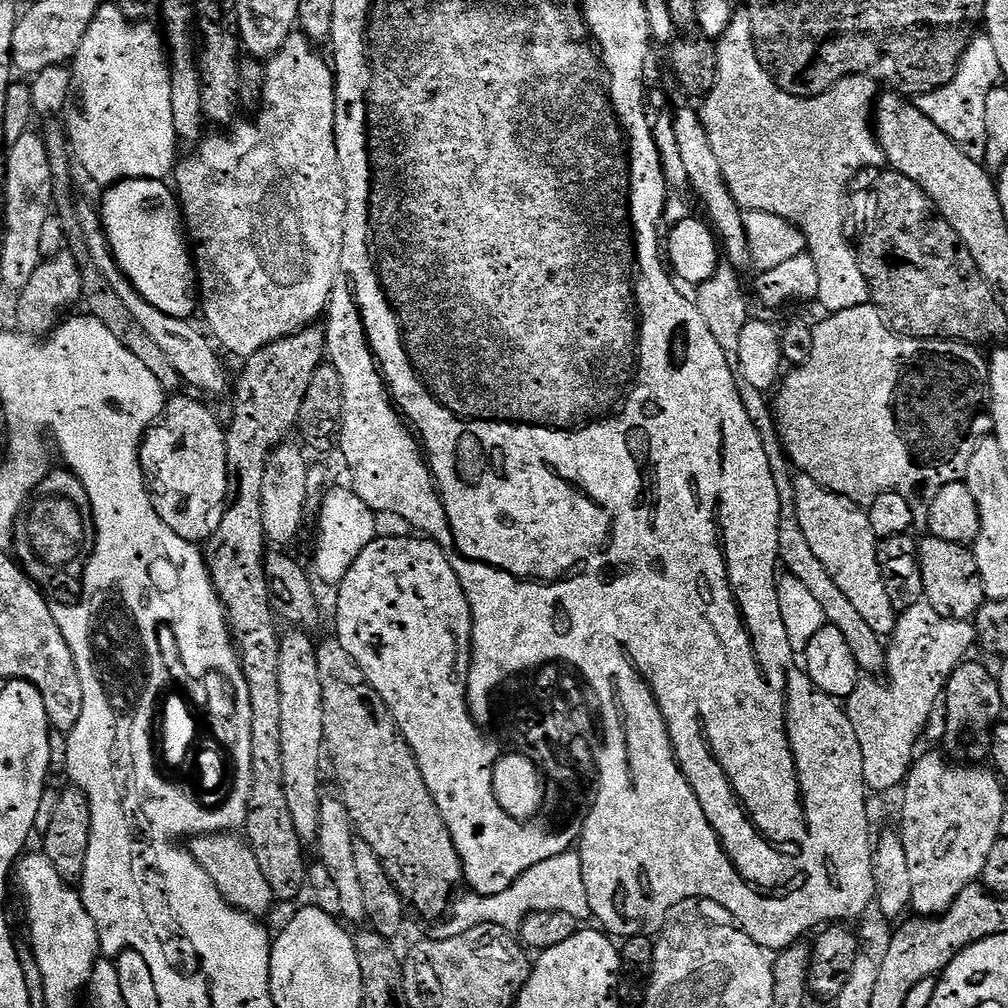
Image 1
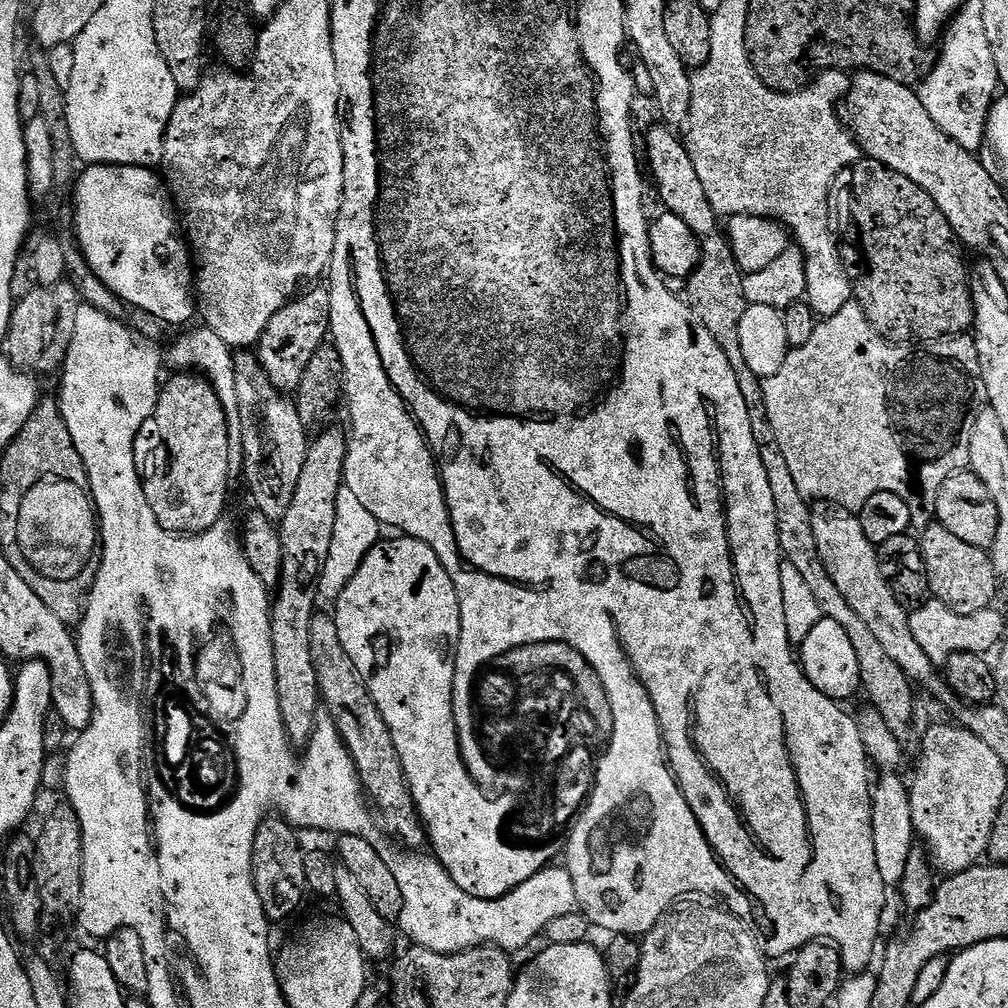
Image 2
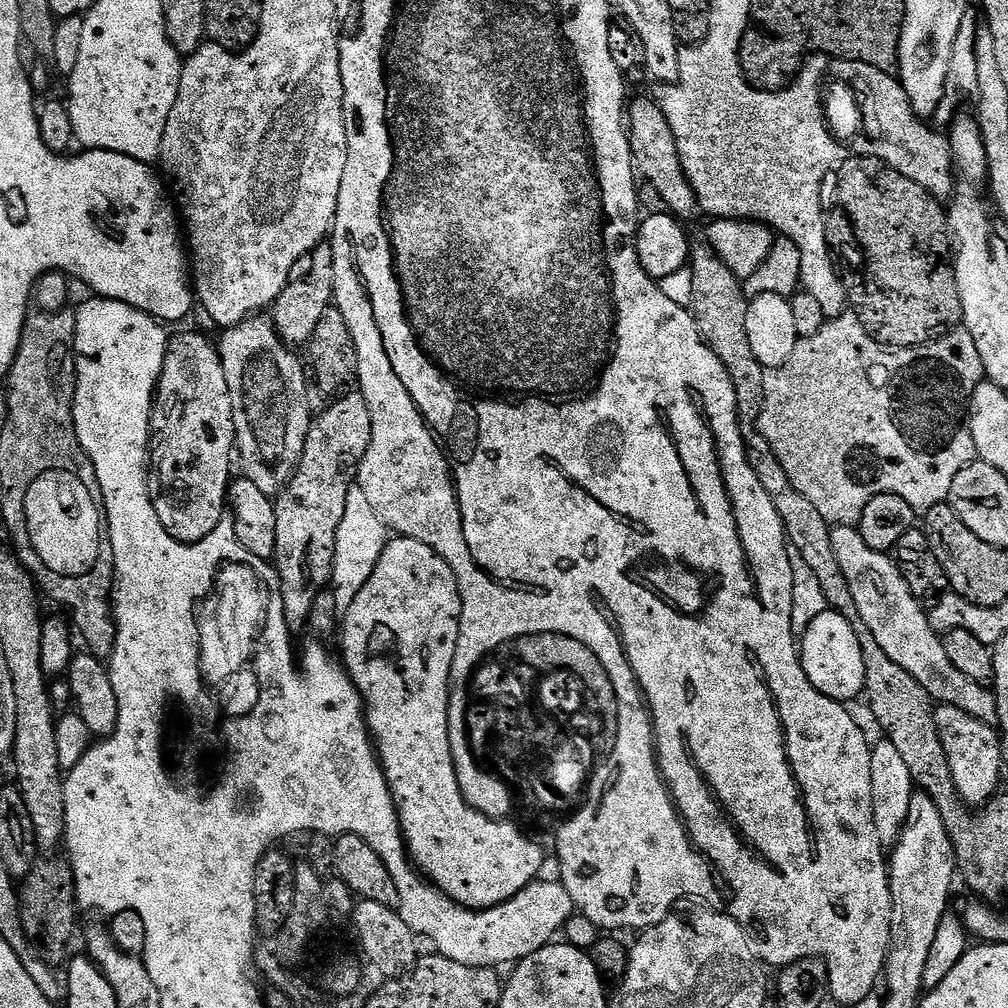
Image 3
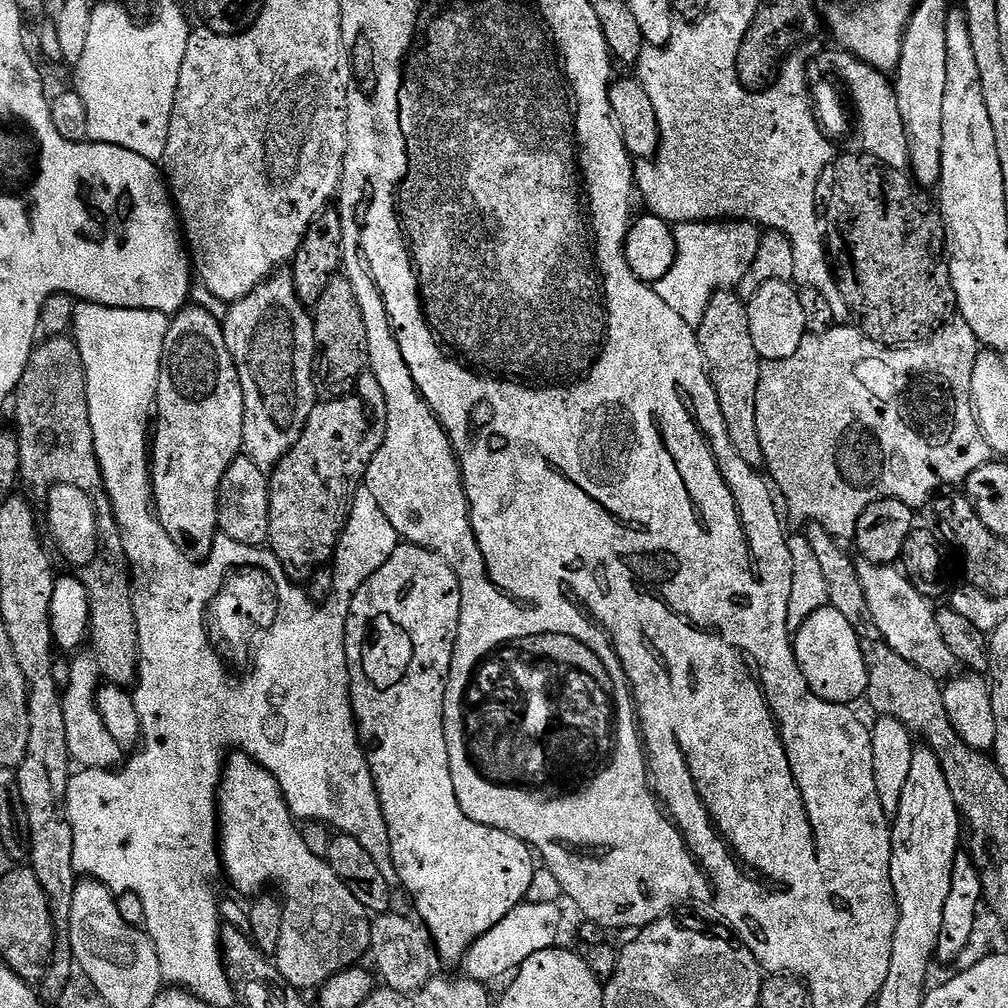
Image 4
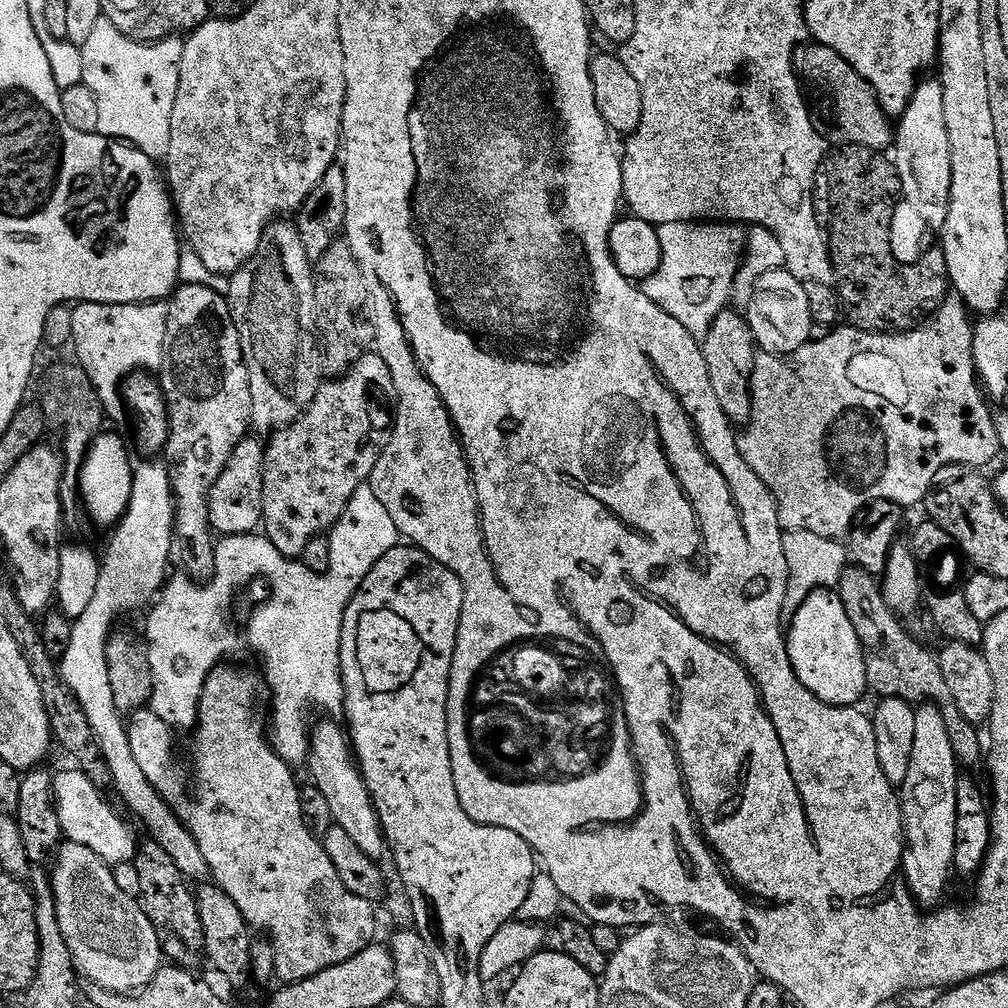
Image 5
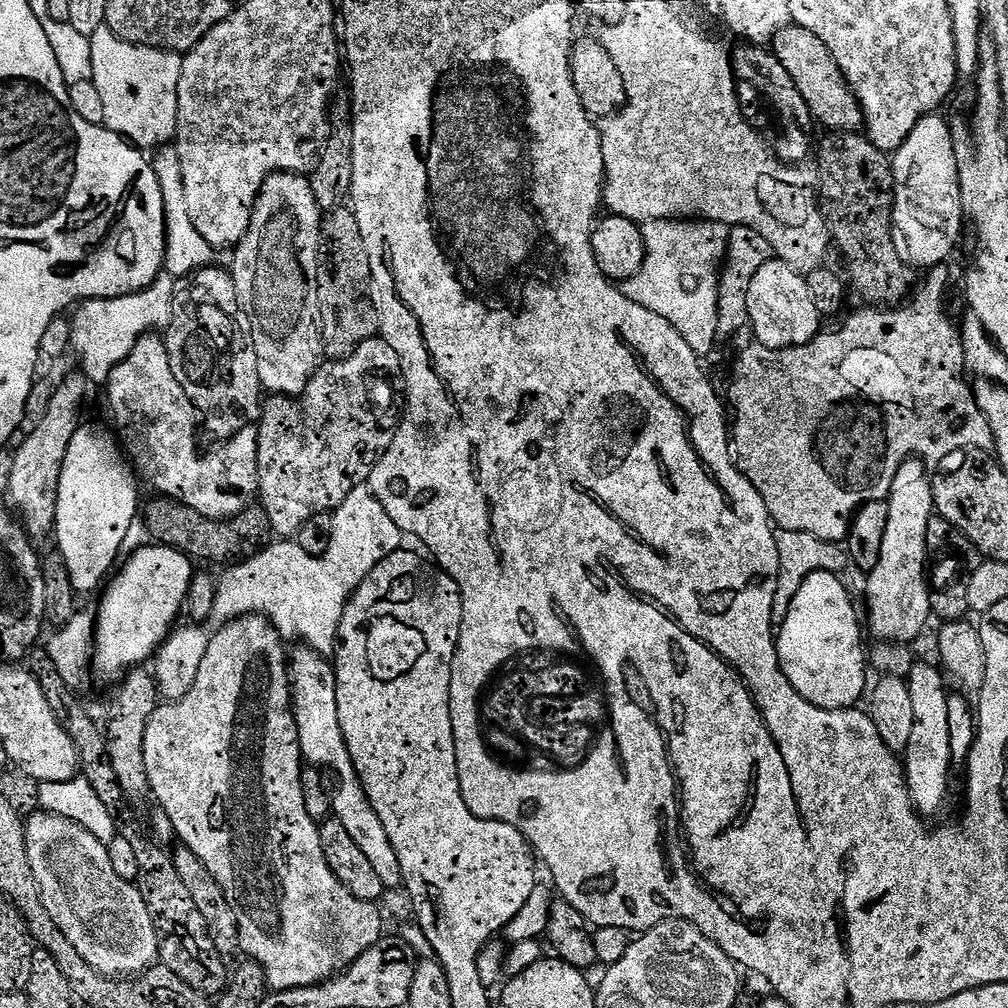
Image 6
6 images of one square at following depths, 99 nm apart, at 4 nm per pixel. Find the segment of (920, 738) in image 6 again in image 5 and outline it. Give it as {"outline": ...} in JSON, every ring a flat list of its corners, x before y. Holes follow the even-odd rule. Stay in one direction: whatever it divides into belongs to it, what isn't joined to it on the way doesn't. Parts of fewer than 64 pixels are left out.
{"outline":[[932,702,921,703,916,708,914,718,914,750,910,753,910,771,906,774,906,782,898,788,906,845,902,871,908,889,912,891,912,899,921,905,939,905,948,888,948,875,952,876,954,872,957,789,961,775,954,746,950,746,950,736,939,708]]}

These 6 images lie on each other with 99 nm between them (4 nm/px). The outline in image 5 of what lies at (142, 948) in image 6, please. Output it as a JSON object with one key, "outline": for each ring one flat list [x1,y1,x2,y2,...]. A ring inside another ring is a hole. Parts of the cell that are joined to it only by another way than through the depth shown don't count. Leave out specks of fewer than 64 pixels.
{"outline":[[61,843,51,868,58,926,62,926,77,973,83,979,85,976,88,984,97,984,111,992,141,992,162,967,162,949,139,899,122,894,118,882,114,882,112,868,86,846]]}

